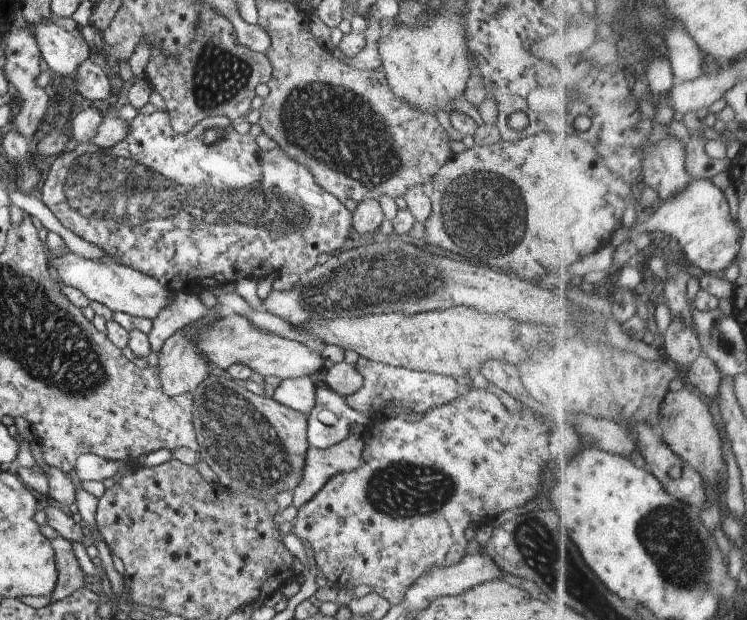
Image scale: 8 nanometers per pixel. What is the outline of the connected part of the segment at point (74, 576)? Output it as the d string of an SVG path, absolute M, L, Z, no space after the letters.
M58 536L51 540L55 559L57 560L57 583L52 592L51 603L69 597L76 590L87 586L84 582L84 571L78 564L78 560L72 550L72 543L64 537Z

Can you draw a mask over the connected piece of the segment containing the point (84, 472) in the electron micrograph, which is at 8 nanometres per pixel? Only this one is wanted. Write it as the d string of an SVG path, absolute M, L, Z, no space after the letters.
M84 453L77 458L75 464L76 474L80 481L102 481L106 478L112 478L119 475L122 466L131 466L132 468L140 467L138 460L136 461L109 461L105 458L96 456L92 453Z

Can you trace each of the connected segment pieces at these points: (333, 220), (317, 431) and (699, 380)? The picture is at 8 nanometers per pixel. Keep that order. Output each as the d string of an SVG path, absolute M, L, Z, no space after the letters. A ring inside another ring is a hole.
M163 109L148 115L138 113L128 124L129 135L110 148L100 148L92 143L80 143L76 148L68 148L68 150L60 152L56 158L52 159L54 163L48 172L44 186L42 186L43 203L50 208L54 216L76 236L100 248L104 255L117 256L122 259L121 264L154 277L171 292L199 294L204 289L235 283L244 276L246 278L256 275L260 277L271 271L279 271L286 275L303 275L317 265L319 254L323 252L324 254L334 254L345 249L348 230L350 230L353 219L352 213L346 209L343 202L339 202L333 194L326 192L315 181L314 175L307 166L290 158L282 148L262 150L256 143L254 134L238 133L234 129L232 121L226 117L206 117L186 134L174 130L169 112ZM210 128L216 128L217 132L224 130L224 136L208 146L204 142L204 132Z
M315 386L316 402L307 418L307 439L311 447L325 449L346 440L352 426L372 422L367 414L358 414L335 392Z
M703 352L698 360L687 371L686 380L688 384L698 388L706 395L717 398L721 389L723 374L721 368L710 358L710 355Z

